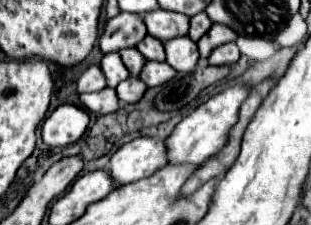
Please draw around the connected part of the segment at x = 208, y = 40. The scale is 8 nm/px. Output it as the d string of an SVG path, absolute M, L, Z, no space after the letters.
M213 24L211 30L201 36L201 40L197 42L199 44L199 52L201 52L201 58L205 60L213 48L225 44L225 42L235 42L237 40L237 32L233 32L229 26L225 24Z

